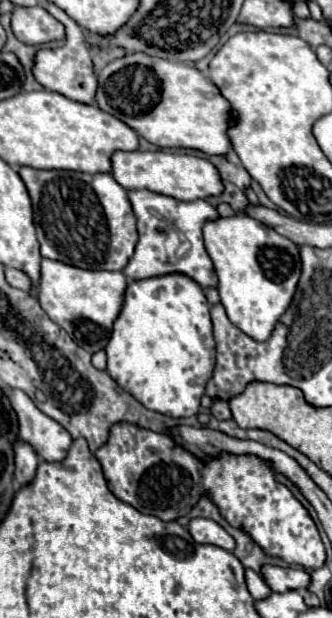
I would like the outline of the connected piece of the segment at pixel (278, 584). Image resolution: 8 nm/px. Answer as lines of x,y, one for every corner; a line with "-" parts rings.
263,565
261,577
263,577
265,585
277,593
283,593
289,589
307,589
307,585
311,581
309,573
303,569
277,567
277,565

